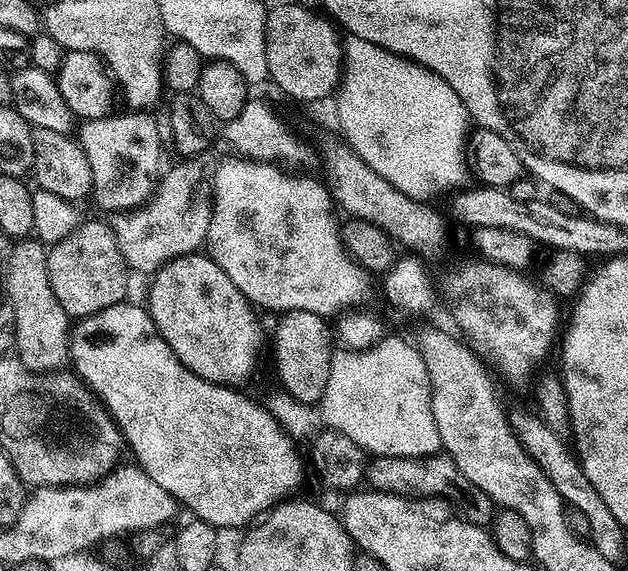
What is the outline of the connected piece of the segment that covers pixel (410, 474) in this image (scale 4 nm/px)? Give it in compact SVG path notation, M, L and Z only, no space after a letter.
M447 455L431 457L375 457L368 458L364 484L378 493L394 493L400 497L440 497L449 502L454 510L466 521L482 527L493 524L495 502L487 495L487 491L479 491L459 467Z

